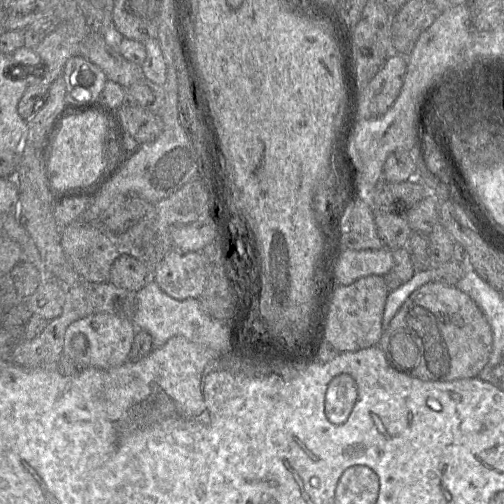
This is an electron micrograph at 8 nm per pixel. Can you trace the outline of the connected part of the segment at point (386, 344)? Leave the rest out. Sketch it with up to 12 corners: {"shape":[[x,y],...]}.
{"shape":[[455,285],[406,299],[377,346],[422,380],[478,377],[491,326]]}

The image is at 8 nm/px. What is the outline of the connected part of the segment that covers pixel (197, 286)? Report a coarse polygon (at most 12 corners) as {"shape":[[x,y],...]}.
{"shape":[[173,248],[153,279],[172,298],[207,283],[201,251]]}

